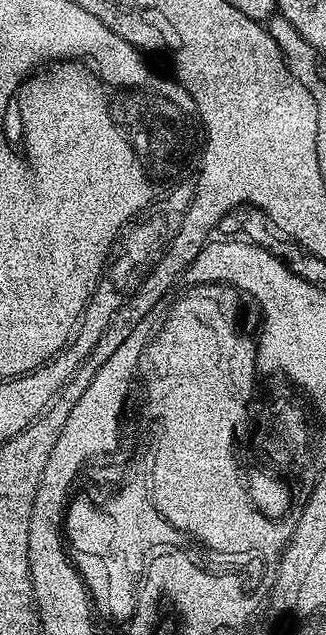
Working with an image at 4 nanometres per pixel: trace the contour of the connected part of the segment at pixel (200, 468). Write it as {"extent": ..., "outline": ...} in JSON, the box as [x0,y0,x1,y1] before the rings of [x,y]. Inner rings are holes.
{"extent":[138,283,290,559],"outline":[[[208,283],[186,288],[185,291],[166,310],[165,320],[150,339],[138,367],[140,378],[149,381],[151,405],[157,405],[157,411],[163,415],[161,439],[155,445],[155,465],[150,471],[153,504],[159,517],[167,520],[174,529],[190,530],[195,541],[206,539],[210,546],[221,548],[222,551],[261,549],[265,559],[280,559],[289,543],[290,532],[286,522],[270,519],[267,523],[247,523],[247,503],[250,498],[244,480],[241,481],[240,458],[234,457],[231,451],[231,443],[239,443],[239,437],[233,431],[241,435],[250,422],[251,415],[241,415],[241,419],[237,419],[237,411],[241,411],[241,403],[245,403],[245,399],[255,399],[253,375],[256,377],[258,374],[256,342],[251,337],[236,335],[240,294],[236,288],[225,283]],[[157,371],[159,377],[169,377],[169,383],[173,385],[153,385]],[[233,373],[236,374],[239,393],[235,399],[221,399],[221,393],[227,397],[227,375],[231,377]]]}

